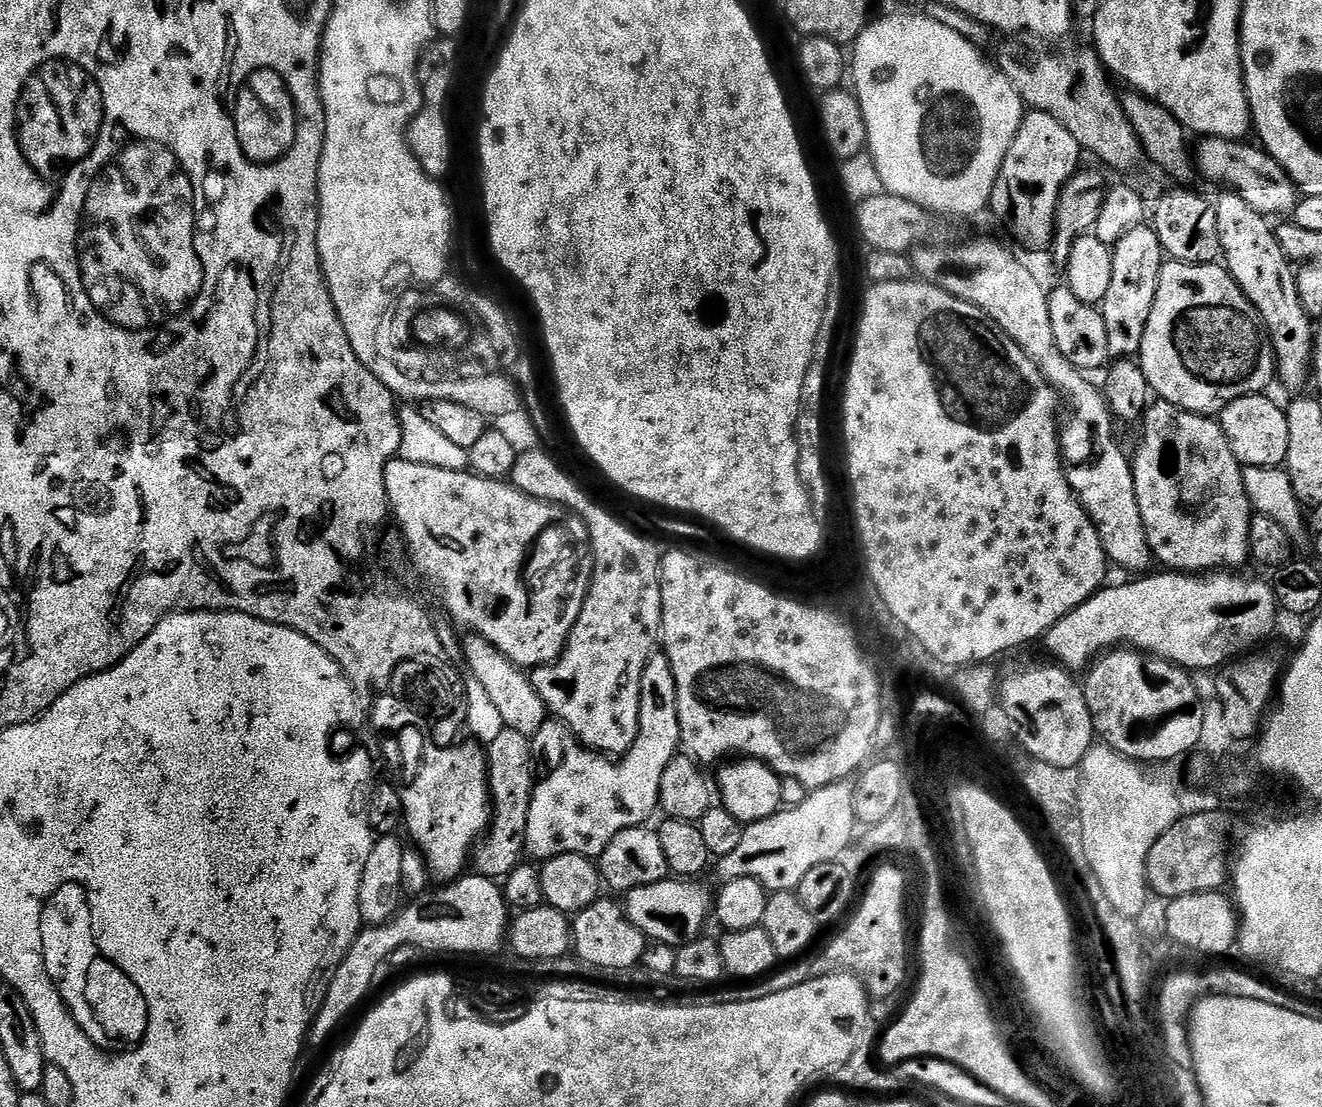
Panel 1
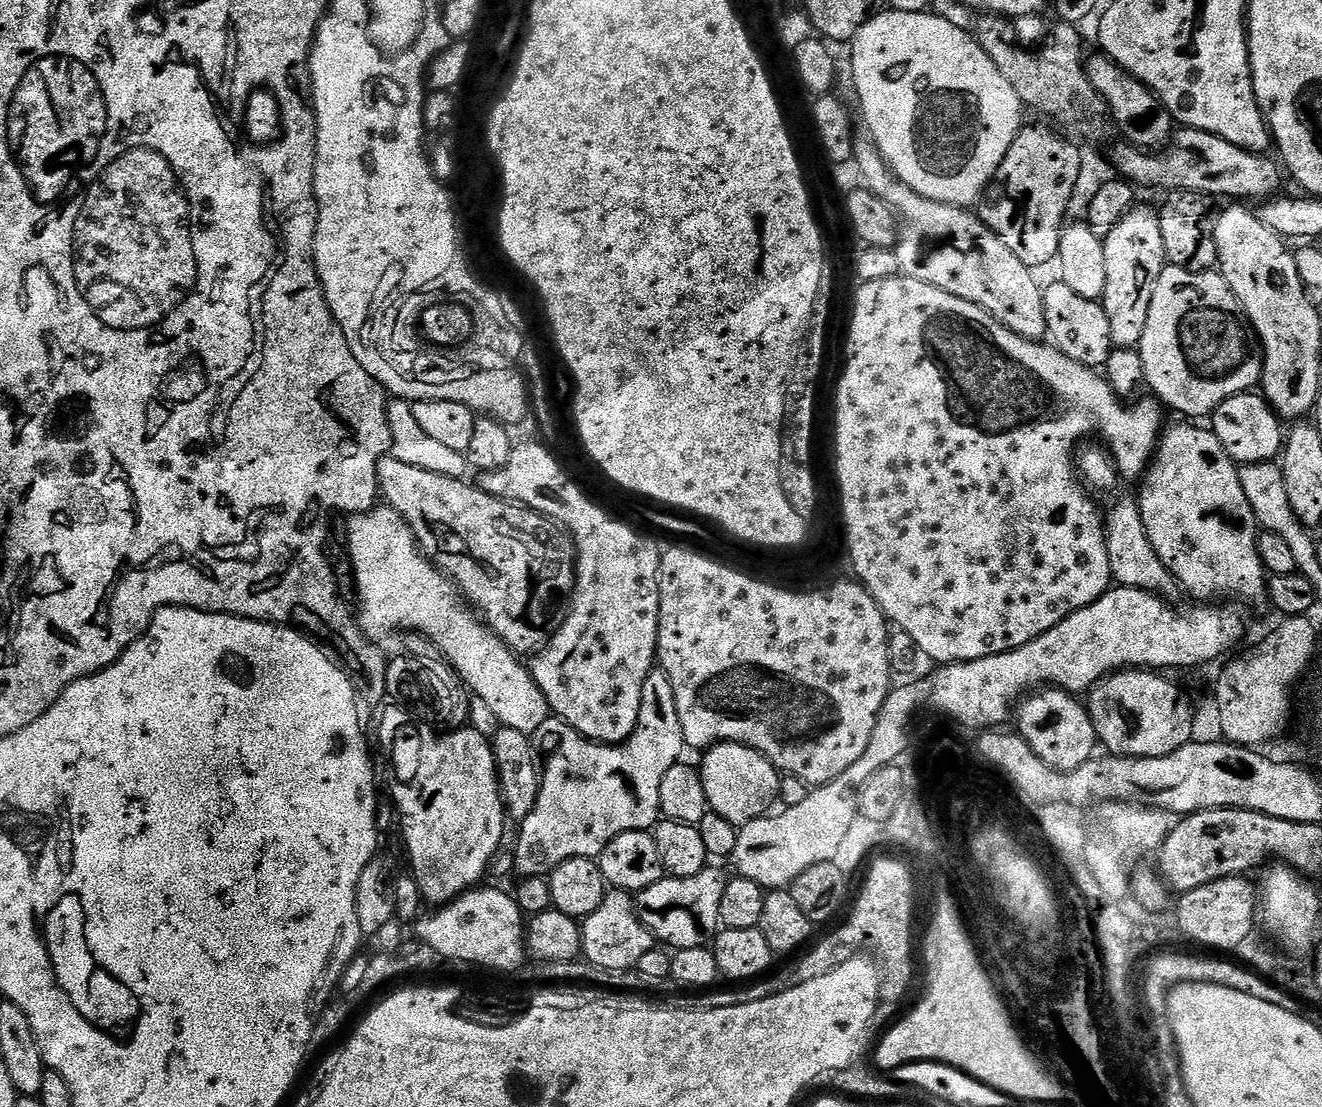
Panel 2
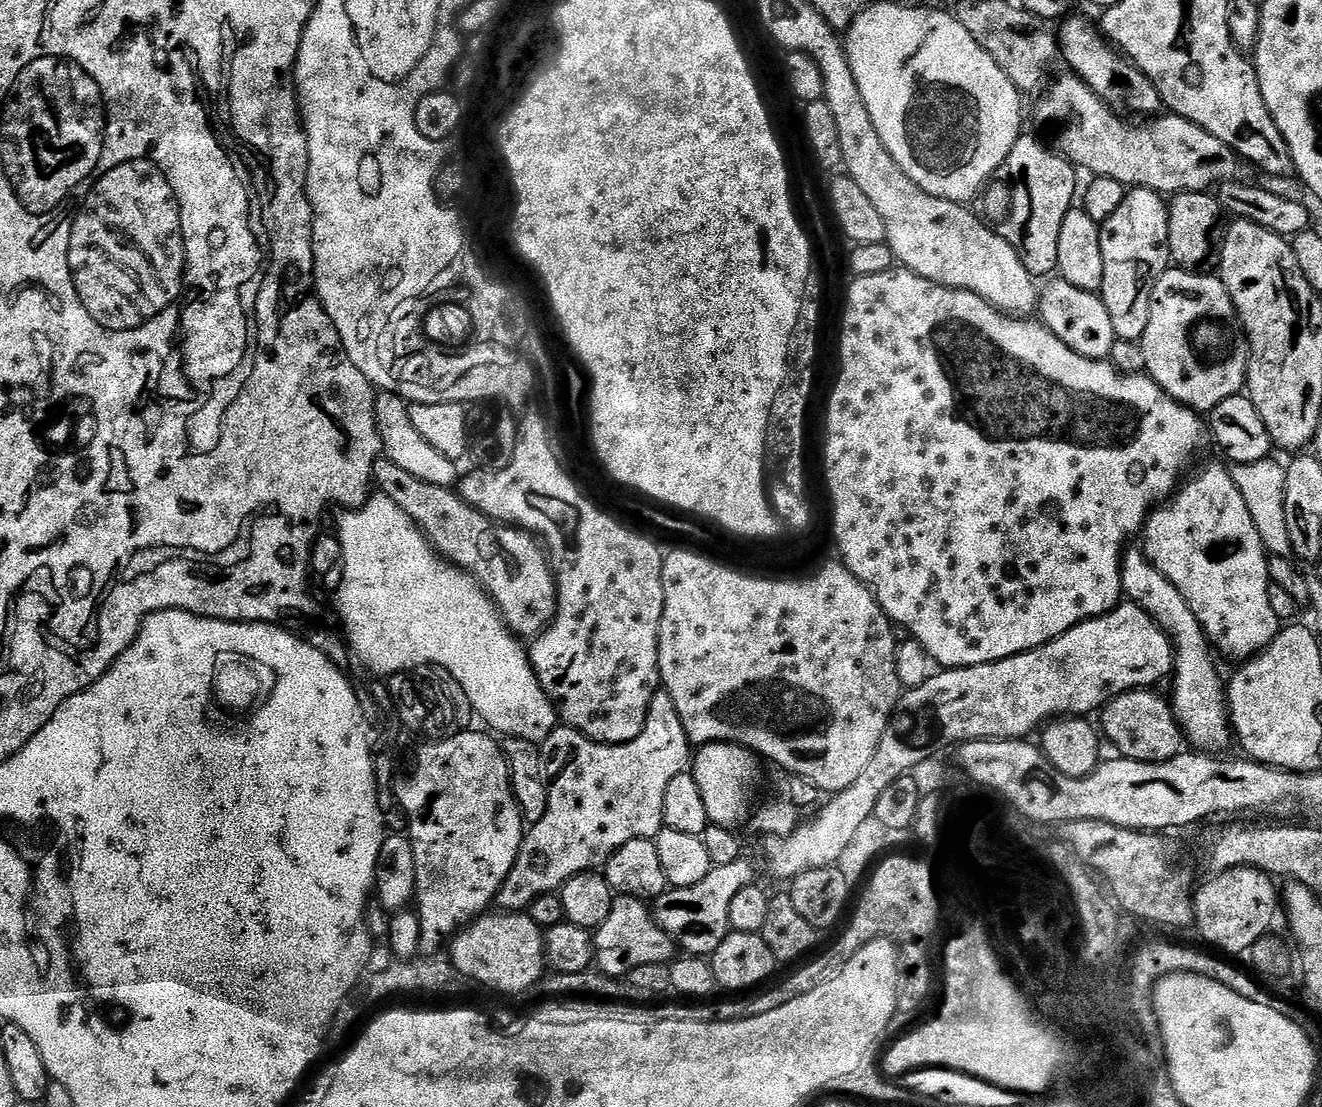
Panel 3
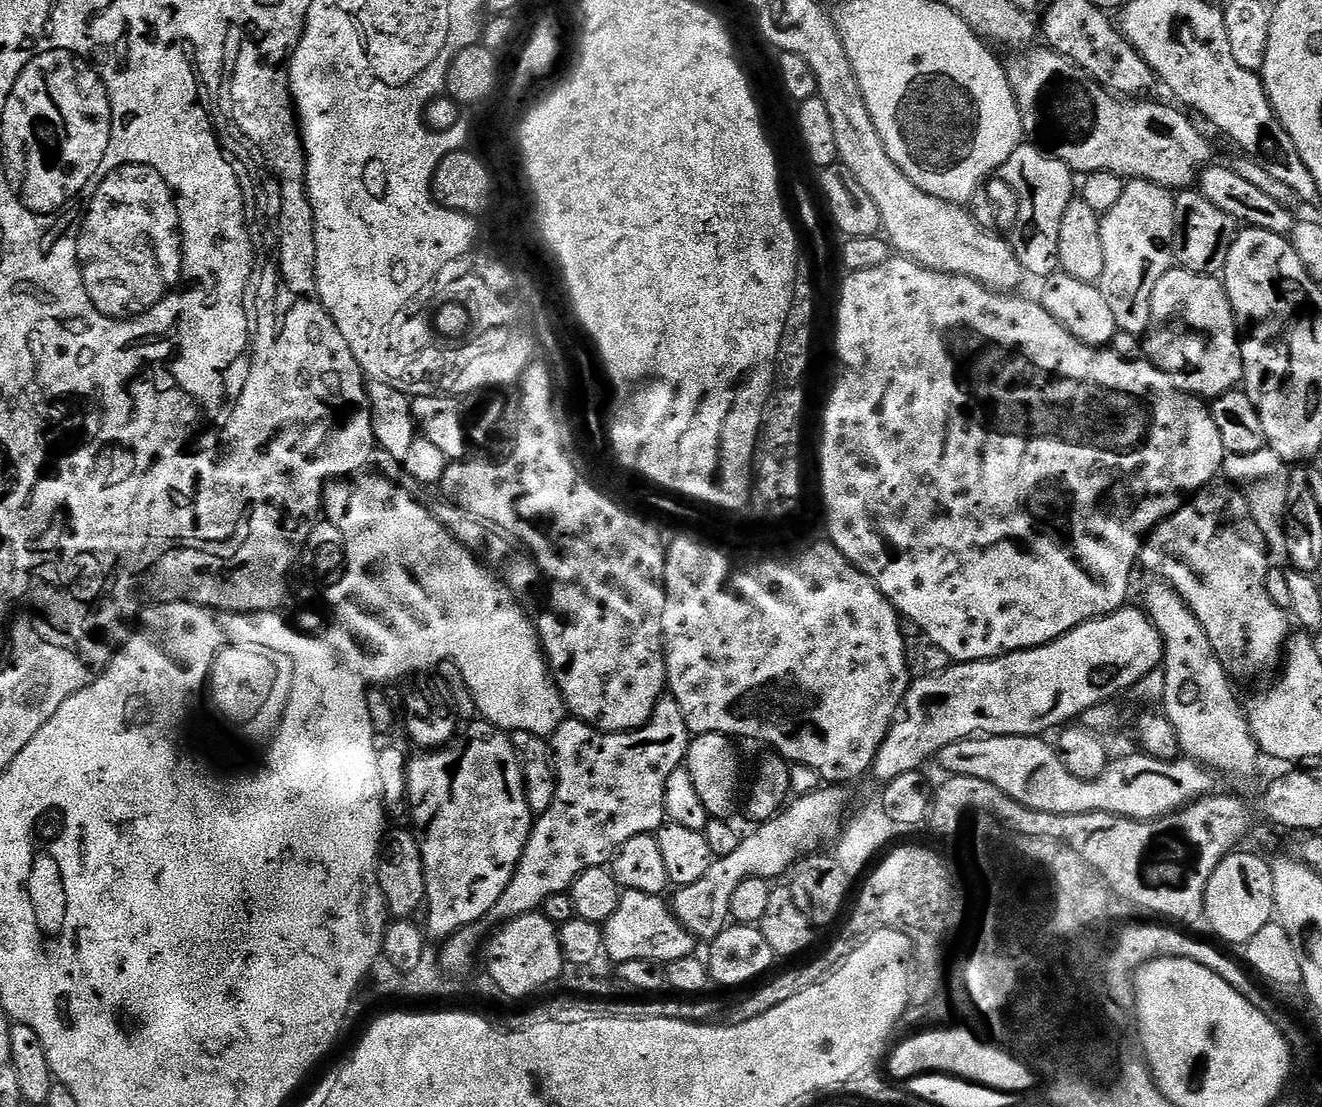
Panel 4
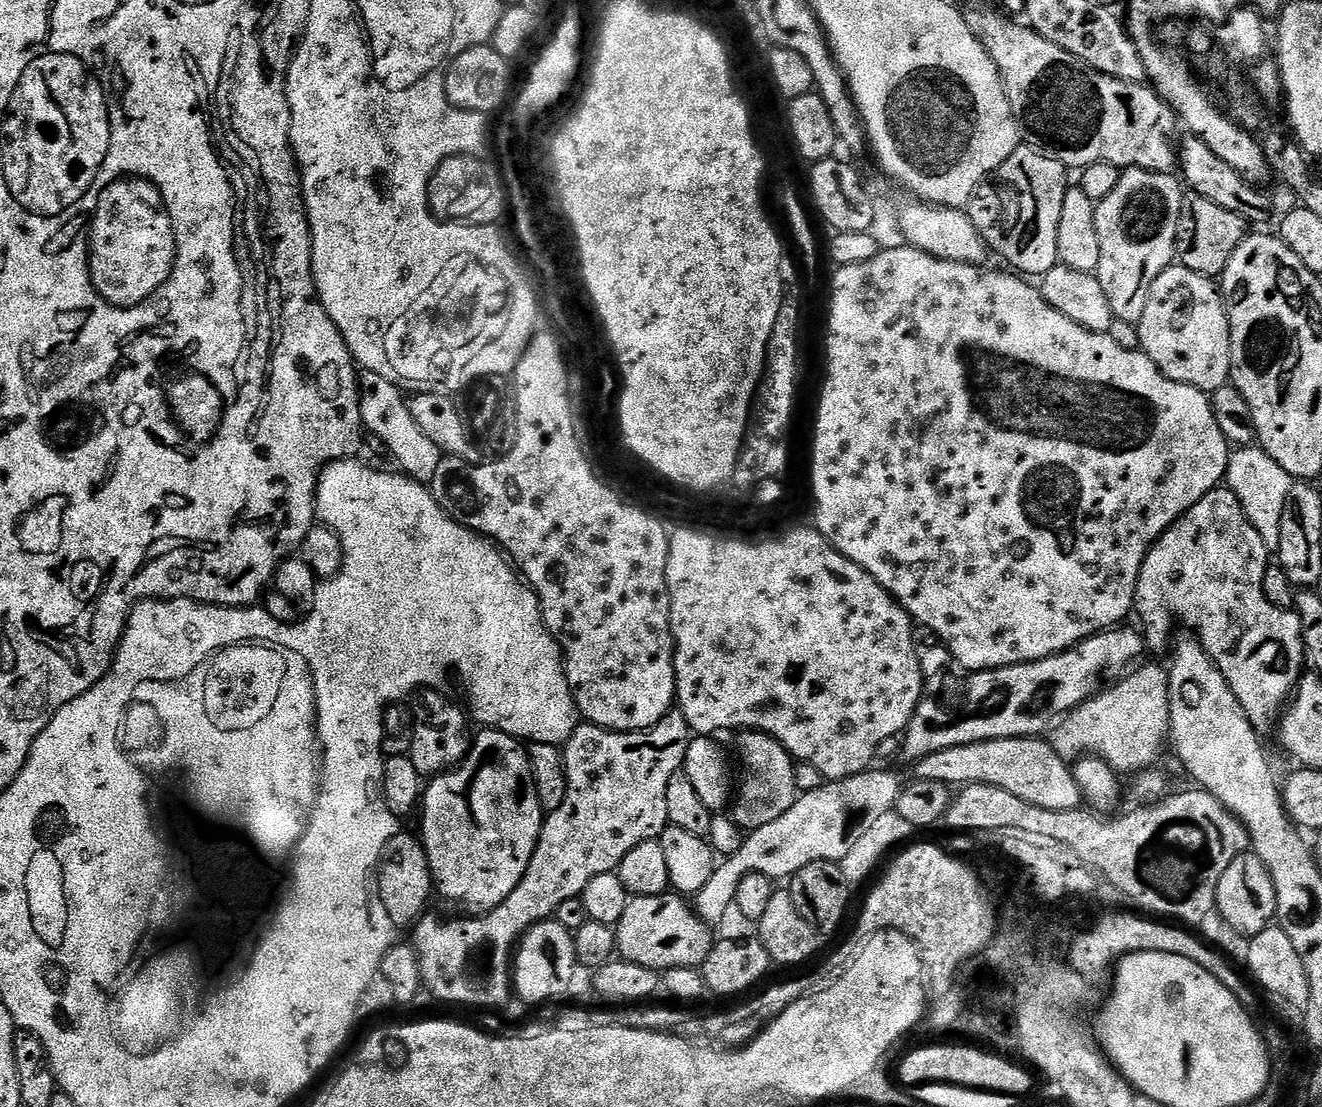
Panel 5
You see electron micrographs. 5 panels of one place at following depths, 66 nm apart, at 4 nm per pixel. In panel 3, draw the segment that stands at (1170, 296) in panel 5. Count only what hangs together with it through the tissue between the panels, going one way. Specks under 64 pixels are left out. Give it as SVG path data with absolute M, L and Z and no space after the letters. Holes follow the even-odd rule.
M1169 267L1167 272L1156 279L1152 287L1152 309L1150 322L1146 322L1142 341L1147 375L1159 388L1166 390L1179 404L1185 404L1194 412L1207 414L1218 402L1231 396L1239 396L1248 382L1247 343L1242 342L1242 332L1238 327L1236 307L1232 304L1226 286L1219 275L1203 276L1203 271Z

